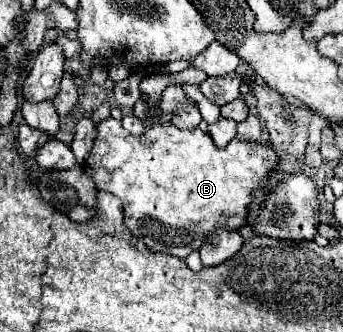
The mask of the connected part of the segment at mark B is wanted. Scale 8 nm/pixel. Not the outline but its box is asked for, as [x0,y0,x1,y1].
[83,118,277,260]

